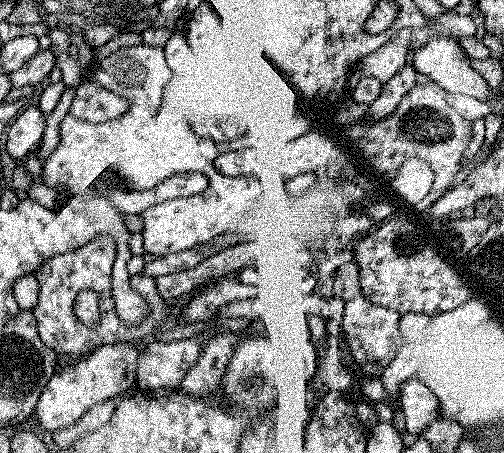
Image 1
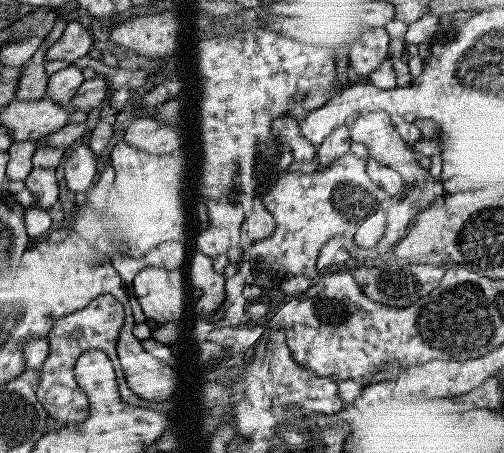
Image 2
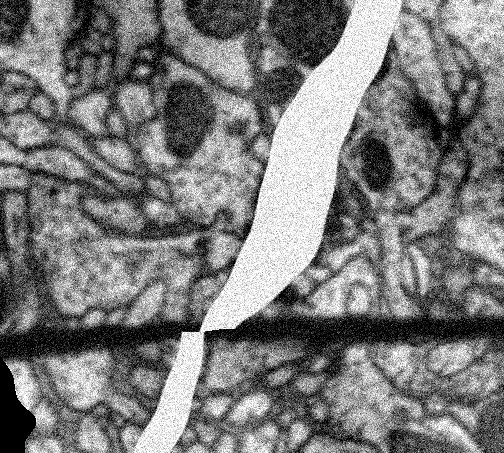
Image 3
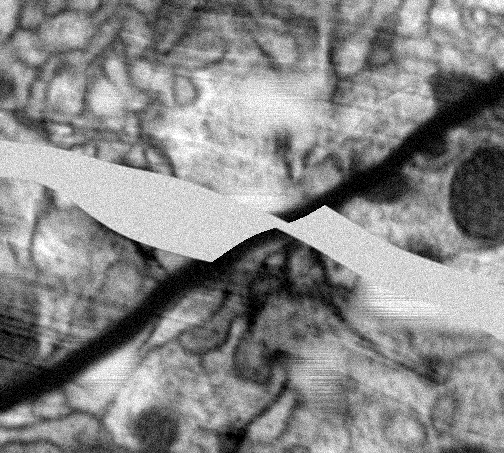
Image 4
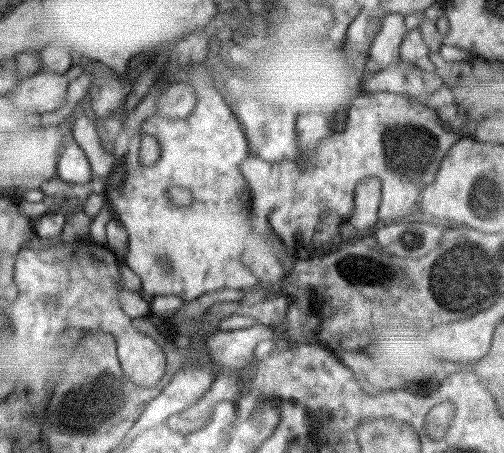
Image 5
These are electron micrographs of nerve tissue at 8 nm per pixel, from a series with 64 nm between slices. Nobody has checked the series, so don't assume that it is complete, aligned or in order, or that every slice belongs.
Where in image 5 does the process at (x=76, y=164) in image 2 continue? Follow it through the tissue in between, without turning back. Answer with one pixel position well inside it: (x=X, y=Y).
(x=75, y=168)

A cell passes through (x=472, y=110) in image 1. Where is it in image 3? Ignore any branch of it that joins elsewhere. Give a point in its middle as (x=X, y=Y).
(x=136, y=101)

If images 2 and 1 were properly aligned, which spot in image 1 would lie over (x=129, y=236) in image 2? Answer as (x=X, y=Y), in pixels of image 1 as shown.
(x=128, y=169)

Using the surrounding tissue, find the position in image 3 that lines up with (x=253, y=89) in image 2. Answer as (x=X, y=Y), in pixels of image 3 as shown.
(x=92, y=242)

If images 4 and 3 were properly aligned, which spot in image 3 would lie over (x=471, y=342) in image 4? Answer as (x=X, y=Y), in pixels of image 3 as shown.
(x=441, y=43)

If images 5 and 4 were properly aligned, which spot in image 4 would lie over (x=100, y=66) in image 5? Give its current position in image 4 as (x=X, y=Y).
(x=130, y=10)

